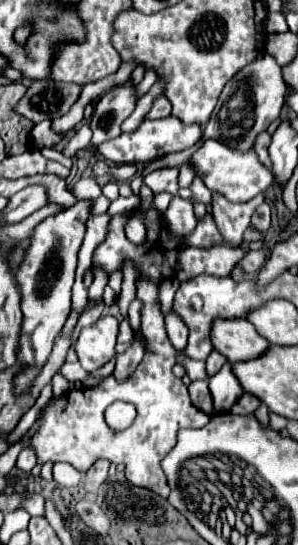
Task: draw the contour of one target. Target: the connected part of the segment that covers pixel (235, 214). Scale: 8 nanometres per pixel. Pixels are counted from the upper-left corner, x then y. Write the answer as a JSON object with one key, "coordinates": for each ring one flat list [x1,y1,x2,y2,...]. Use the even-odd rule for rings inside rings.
{"coordinates":[[214,194,212,216,214,216,216,226,220,228,220,236,224,238,224,242,214,244,214,246,240,246,242,234,250,226,250,218,262,202,264,202,264,194,244,204,234,204,234,202,224,200,220,194]]}

